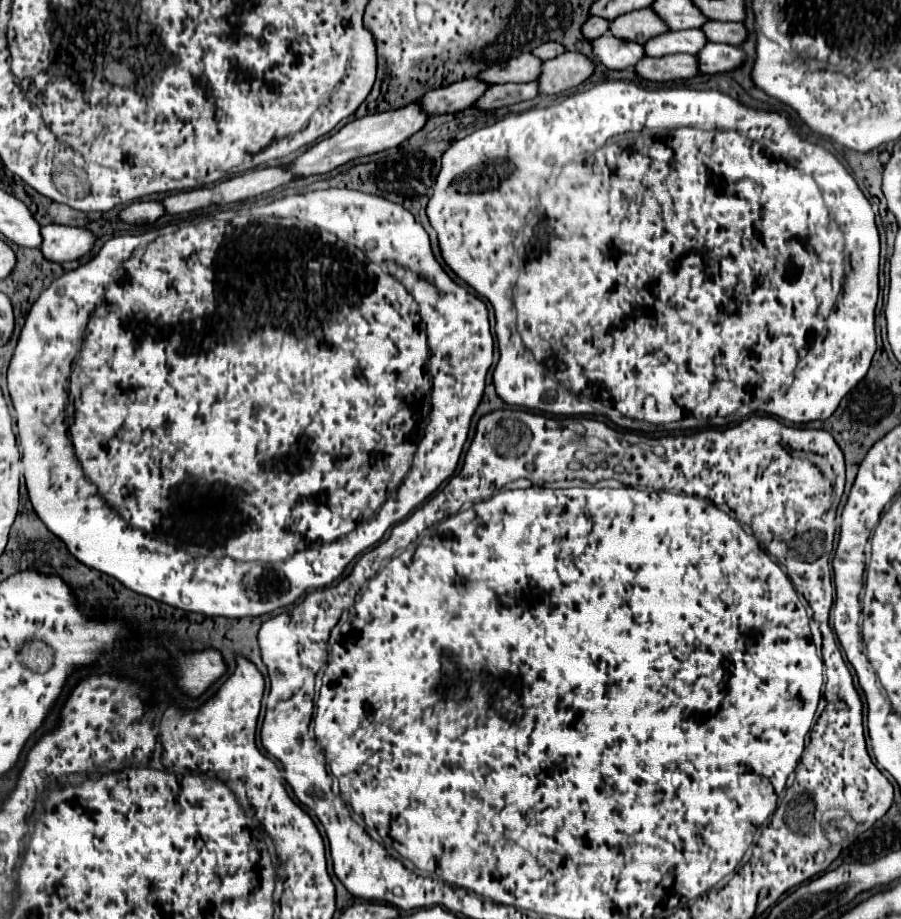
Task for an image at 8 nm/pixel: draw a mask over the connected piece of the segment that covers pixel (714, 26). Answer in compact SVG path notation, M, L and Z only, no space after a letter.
M708 21L702 31L712 43L730 43L730 45L742 45L748 37L748 31L744 23L720 23L720 21Z

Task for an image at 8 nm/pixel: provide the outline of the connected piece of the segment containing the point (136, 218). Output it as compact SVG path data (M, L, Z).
M142 201L142 203L132 203L130 207L126 207L120 213L120 219L126 223L154 223L162 215L166 215L166 209L162 203L158 203L158 201L144 203Z

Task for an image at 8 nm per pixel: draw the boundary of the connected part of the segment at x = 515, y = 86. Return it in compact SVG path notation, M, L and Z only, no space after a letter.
M504 83L504 85L492 85L476 103L478 109L498 109L498 107L510 107L520 101L534 99L538 95L538 83Z

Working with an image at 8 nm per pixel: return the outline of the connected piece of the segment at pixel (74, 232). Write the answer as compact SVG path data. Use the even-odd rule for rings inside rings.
M46 225L42 227L44 243L40 251L56 263L76 261L84 257L96 241L96 235L84 227L68 227L68 225Z

